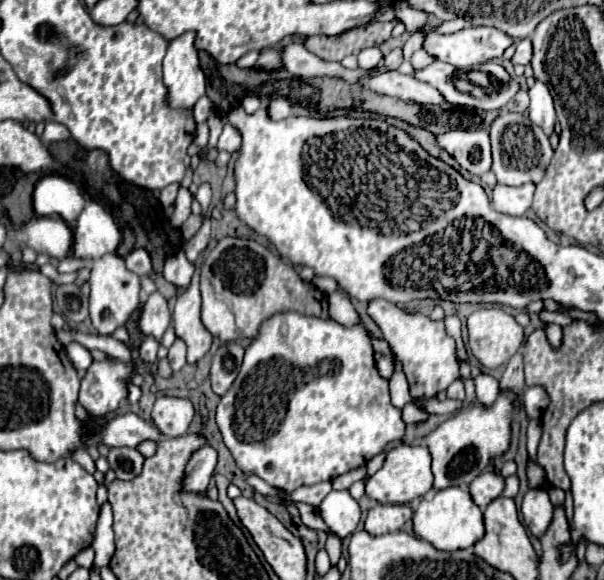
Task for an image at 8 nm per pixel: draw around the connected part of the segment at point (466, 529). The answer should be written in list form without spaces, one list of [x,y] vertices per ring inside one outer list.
[[[458,486],[432,492],[428,498],[424,498],[418,504],[412,522],[414,522],[416,536],[430,542],[436,550],[444,550],[444,552],[456,552],[462,548],[470,548],[478,540],[482,540],[482,536],[486,534],[484,512],[474,504],[470,492]]]

